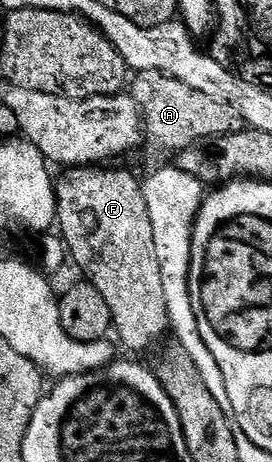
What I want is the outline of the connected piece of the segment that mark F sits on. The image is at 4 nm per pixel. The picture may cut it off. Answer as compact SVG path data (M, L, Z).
M72 167L64 178L55 182L56 188L56 222L59 236L62 238L67 256L81 269L83 280L90 282L105 297L112 315L113 330L123 345L132 351L150 348L164 333L169 330L169 315L166 311L166 291L162 291L162 271L158 267L158 251L154 251L154 227L150 224L150 211L146 207L146 195L141 178L135 177L128 169L104 169L108 167Z

